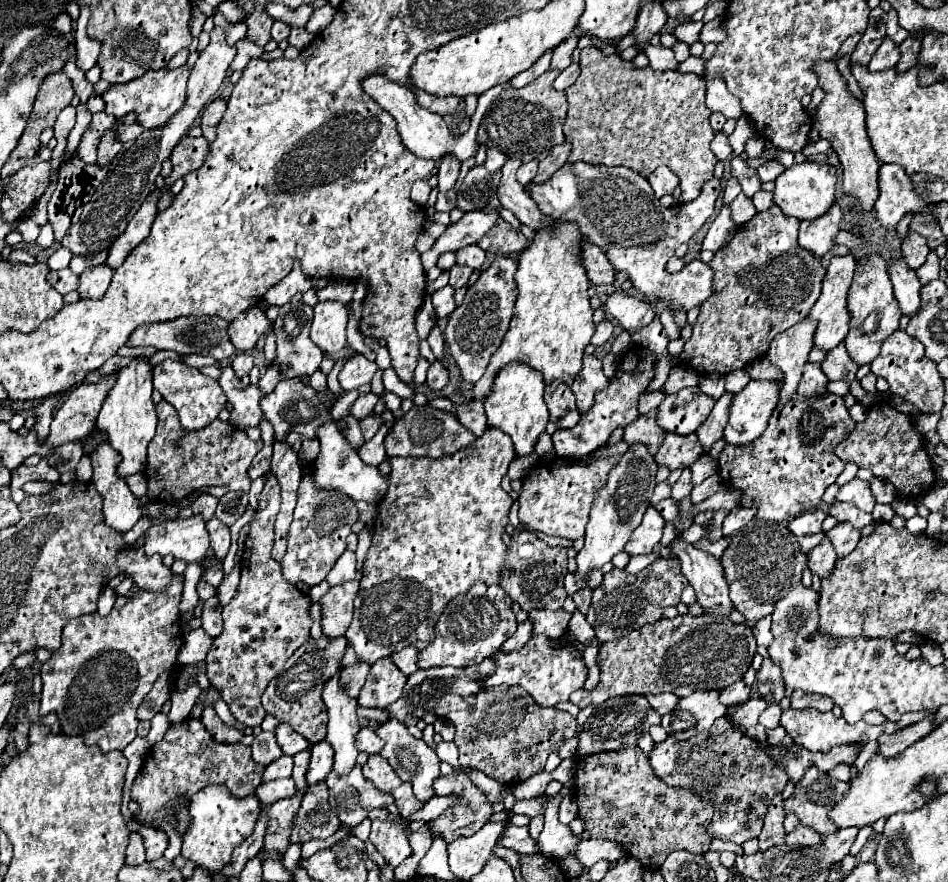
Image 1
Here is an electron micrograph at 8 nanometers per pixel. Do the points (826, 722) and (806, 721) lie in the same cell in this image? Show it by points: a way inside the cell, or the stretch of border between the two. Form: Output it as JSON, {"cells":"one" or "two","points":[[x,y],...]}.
{"cells":"one","points":[[818,725]]}

